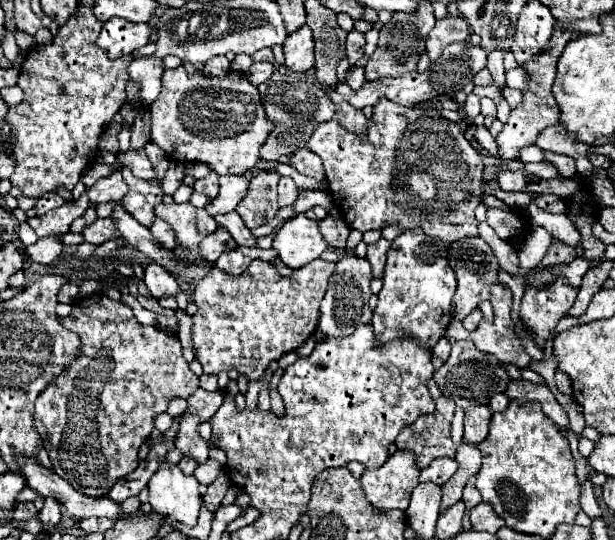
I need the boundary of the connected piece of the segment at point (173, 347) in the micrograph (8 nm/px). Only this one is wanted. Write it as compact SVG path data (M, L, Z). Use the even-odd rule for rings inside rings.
M97 293L83 297L73 305L73 313L59 317L59 323L81 337L81 357L73 361L35 401L35 429L51 445L45 447L55 473L73 487L91 497L103 497L139 461L137 451L153 429L153 417L167 409L173 397L189 397L199 387L199 377L183 359L183 349L175 333L159 327L145 327L135 317L129 305Z

